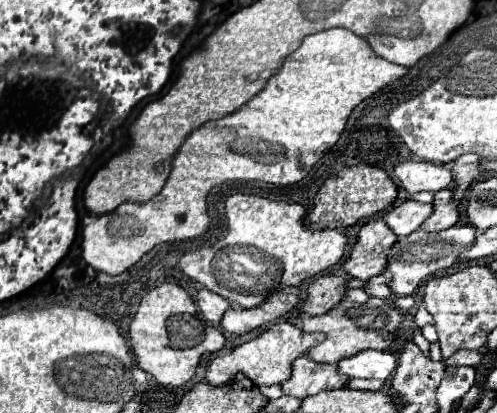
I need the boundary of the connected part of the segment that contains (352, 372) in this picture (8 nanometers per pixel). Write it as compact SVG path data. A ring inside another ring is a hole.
M364 350L356 356L342 358L340 372L350 378L376 378L388 380L396 370L396 360L388 352L380 350Z

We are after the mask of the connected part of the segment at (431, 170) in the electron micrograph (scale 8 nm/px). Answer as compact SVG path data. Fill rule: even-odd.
M406 160L396 166L394 174L408 194L416 194L424 190L440 192L444 188L450 188L454 182L454 176L448 168L432 164L432 162Z

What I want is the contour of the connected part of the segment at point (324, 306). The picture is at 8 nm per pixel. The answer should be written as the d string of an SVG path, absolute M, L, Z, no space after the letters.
M320 276L312 286L308 286L308 296L302 304L302 312L312 316L326 314L344 300L346 290L348 288L344 276Z

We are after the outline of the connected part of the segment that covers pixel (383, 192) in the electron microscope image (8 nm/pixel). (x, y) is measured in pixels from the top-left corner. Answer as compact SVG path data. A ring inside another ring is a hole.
M370 164L348 166L338 174L334 174L332 178L328 178L324 186L318 190L314 204L308 212L308 222L316 224L316 230L348 228L358 224L364 218L370 218L386 210L390 204L394 204L396 196L398 196L398 186L382 168L376 168Z

